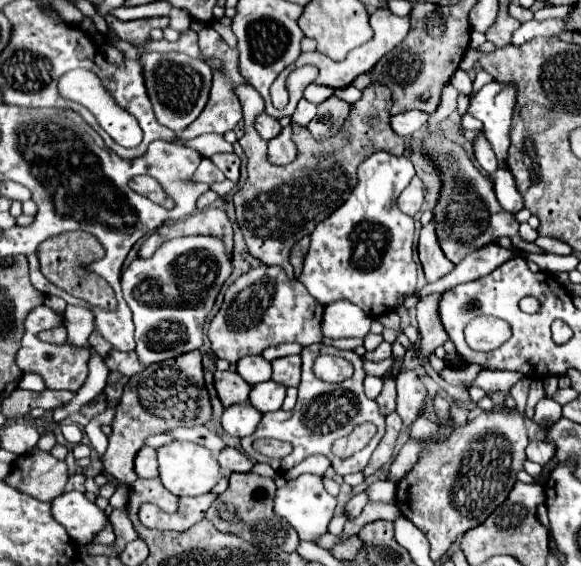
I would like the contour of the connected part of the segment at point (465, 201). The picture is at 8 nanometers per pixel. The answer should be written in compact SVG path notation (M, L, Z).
M447 85L441 91L439 109L429 117L429 123L427 123L429 135L423 139L423 155L427 155L435 163L435 167L439 169L439 175L441 175L441 191L439 191L437 205L433 209L433 223L435 223L437 241L439 241L445 257L457 265L467 253L471 253L487 243L495 243L497 237L501 237L501 235L509 237L513 241L513 245L523 251L545 253L535 243L527 243L519 237L519 233L517 233L519 223L517 223L515 215L505 211L499 205L491 181L477 171L477 167L469 159L467 151L461 145L447 139L445 135L441 135L441 131L439 131L441 123L457 109L457 95L459 93L453 85Z

